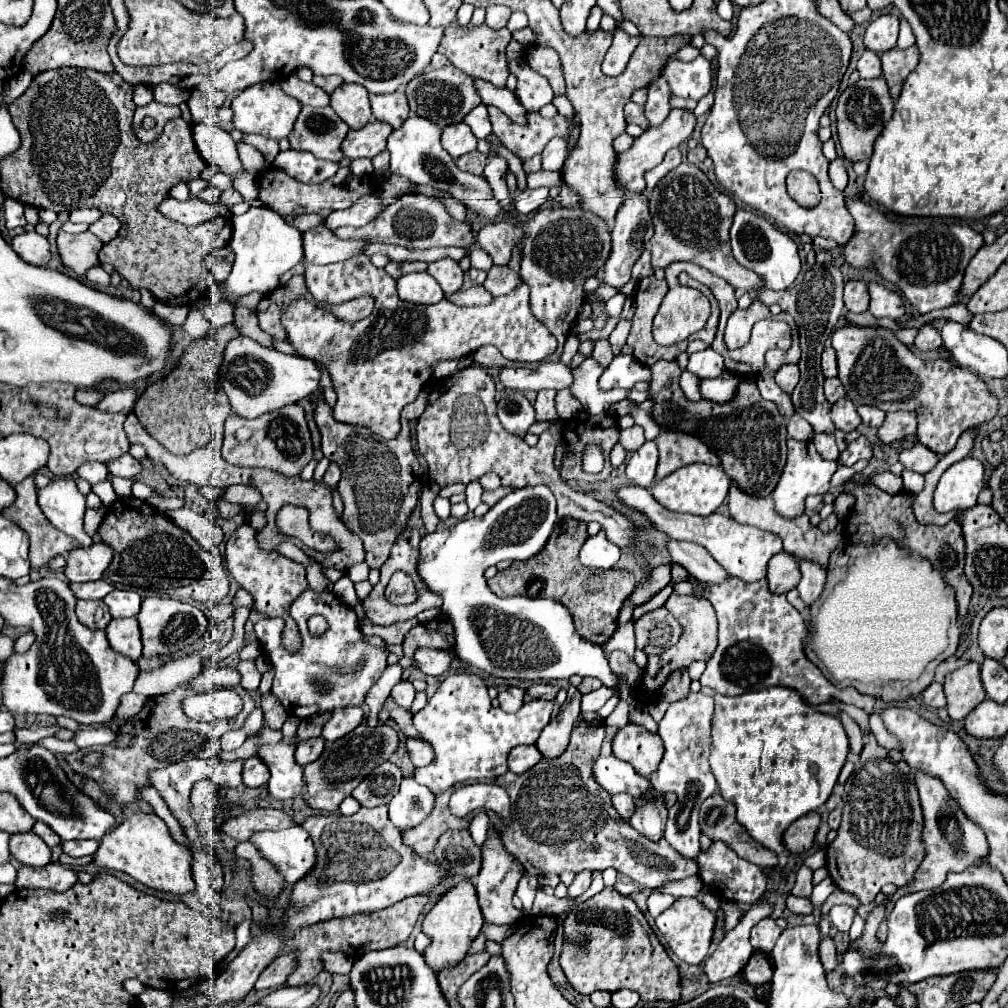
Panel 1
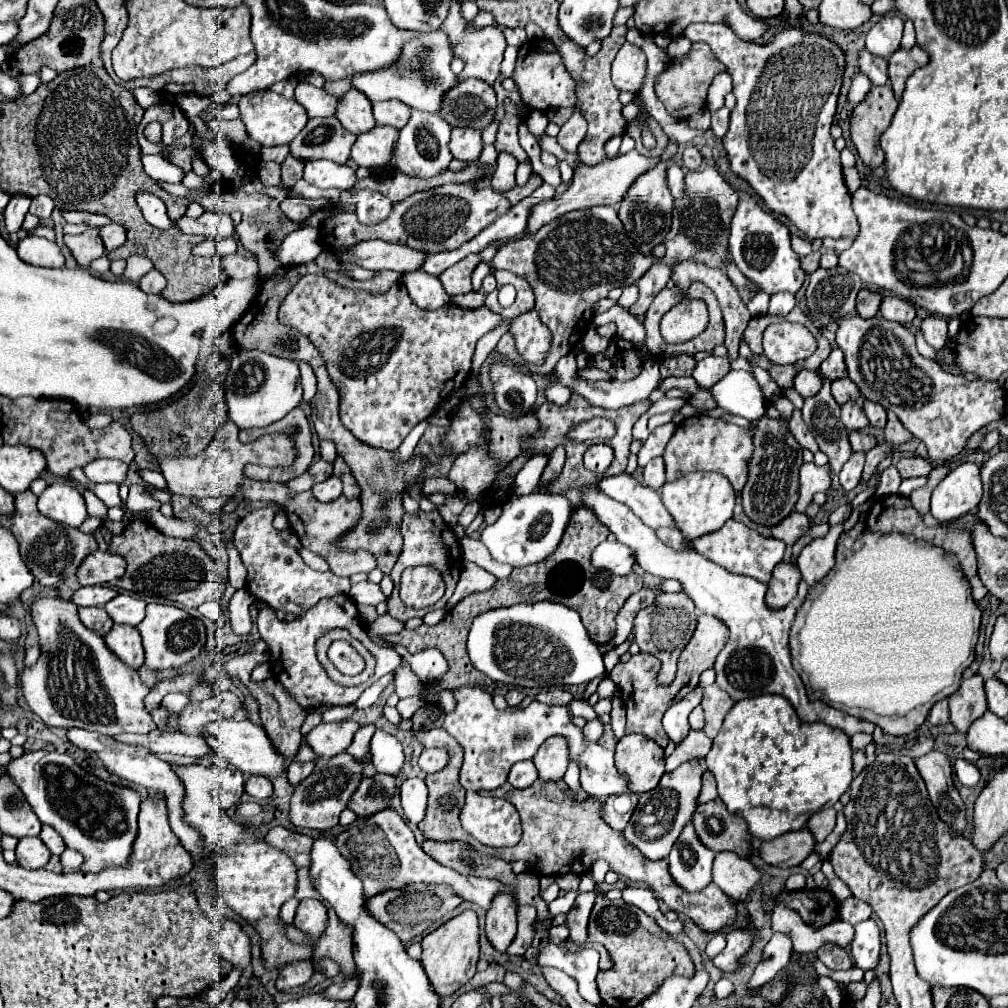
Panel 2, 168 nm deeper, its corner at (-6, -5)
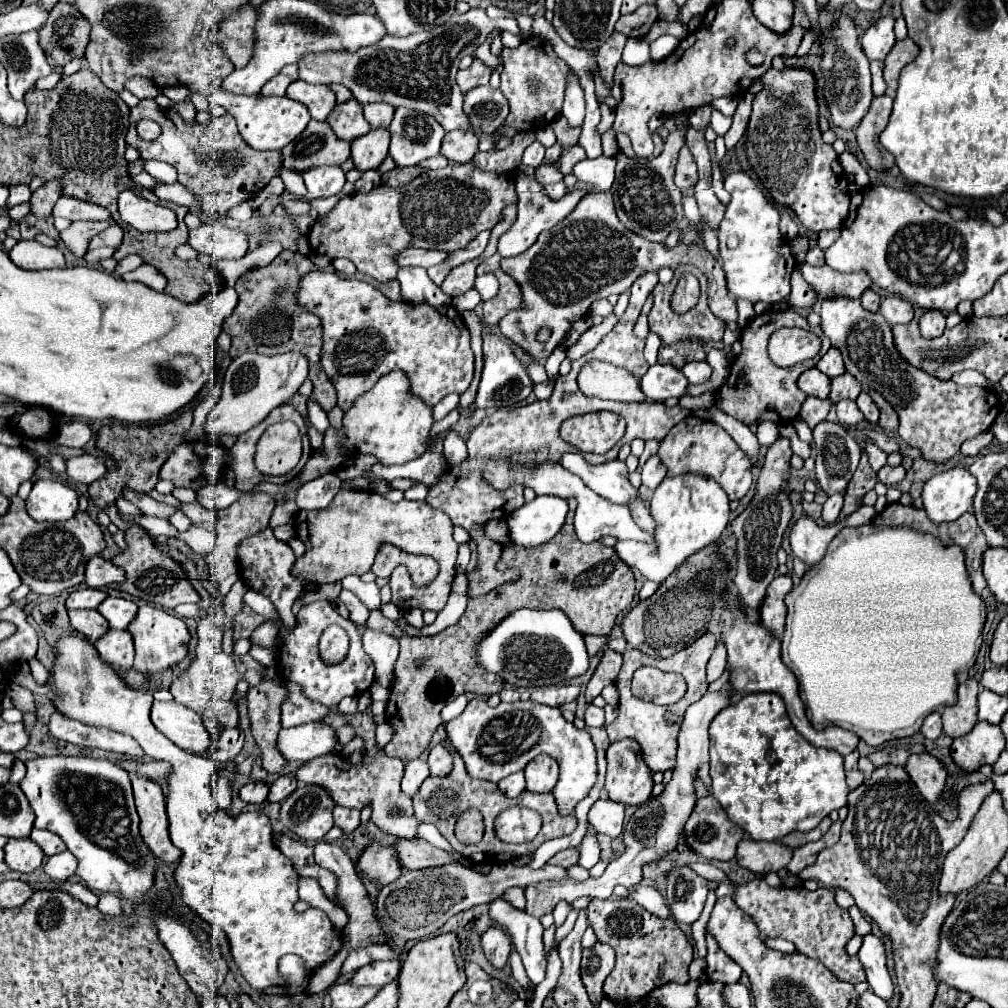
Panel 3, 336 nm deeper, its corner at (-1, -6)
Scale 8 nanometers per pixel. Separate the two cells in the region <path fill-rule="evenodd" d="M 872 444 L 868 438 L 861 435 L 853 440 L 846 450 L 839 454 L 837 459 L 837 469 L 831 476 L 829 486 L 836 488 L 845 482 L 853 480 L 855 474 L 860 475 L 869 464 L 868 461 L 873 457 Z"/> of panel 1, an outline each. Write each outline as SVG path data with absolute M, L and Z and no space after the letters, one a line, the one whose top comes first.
M861 435L858 439L853 440L853 442L846 447L846 450L839 454L837 460L840 460L842 464L846 464L846 466L852 466L852 464L856 464L856 462L860 460L869 461L873 457L872 447L868 438Z
M837 460L837 469L834 475L831 476L829 486L836 488L837 486L842 486L845 482L853 480L852 476L855 474L860 475L868 464L868 461L860 460L856 464L852 464L852 466L846 466L846 464L842 464L840 460Z

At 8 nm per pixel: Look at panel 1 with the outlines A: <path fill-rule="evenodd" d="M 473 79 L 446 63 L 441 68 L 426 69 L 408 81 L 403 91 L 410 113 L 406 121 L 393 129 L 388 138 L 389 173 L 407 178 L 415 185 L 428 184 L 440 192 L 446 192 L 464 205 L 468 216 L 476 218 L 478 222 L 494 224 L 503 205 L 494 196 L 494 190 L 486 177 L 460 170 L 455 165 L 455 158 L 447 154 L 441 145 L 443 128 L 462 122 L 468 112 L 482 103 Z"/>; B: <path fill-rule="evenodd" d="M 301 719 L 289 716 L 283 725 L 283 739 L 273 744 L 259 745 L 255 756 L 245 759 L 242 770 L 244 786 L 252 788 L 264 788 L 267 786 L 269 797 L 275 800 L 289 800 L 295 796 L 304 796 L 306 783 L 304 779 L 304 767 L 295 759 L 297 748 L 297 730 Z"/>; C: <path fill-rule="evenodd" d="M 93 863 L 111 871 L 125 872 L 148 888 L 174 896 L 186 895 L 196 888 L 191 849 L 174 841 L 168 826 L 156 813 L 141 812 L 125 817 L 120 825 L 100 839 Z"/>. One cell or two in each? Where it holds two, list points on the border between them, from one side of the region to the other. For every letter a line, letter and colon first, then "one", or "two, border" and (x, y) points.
A: two, border (410, 112), (432, 120), (442, 129)
B: two, border (255, 755), (262, 760), (269, 770), (270, 774), (266, 785)
C: one

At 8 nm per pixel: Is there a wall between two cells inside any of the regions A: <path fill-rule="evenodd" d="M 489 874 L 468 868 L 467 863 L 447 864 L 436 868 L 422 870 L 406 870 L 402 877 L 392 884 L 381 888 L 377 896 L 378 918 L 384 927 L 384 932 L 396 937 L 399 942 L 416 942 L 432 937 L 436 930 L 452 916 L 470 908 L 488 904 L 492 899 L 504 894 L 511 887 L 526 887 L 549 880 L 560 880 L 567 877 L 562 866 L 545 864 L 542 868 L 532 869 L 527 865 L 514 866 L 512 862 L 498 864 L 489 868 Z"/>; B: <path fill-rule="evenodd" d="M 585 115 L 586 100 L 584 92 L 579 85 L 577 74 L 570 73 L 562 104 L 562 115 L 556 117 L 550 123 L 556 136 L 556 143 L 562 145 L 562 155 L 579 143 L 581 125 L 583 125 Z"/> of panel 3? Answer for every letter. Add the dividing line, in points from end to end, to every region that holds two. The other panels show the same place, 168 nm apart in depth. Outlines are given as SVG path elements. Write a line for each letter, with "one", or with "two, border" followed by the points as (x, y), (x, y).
A: one
B: two, border (561, 115), (566, 119), (570, 127), (580, 126)

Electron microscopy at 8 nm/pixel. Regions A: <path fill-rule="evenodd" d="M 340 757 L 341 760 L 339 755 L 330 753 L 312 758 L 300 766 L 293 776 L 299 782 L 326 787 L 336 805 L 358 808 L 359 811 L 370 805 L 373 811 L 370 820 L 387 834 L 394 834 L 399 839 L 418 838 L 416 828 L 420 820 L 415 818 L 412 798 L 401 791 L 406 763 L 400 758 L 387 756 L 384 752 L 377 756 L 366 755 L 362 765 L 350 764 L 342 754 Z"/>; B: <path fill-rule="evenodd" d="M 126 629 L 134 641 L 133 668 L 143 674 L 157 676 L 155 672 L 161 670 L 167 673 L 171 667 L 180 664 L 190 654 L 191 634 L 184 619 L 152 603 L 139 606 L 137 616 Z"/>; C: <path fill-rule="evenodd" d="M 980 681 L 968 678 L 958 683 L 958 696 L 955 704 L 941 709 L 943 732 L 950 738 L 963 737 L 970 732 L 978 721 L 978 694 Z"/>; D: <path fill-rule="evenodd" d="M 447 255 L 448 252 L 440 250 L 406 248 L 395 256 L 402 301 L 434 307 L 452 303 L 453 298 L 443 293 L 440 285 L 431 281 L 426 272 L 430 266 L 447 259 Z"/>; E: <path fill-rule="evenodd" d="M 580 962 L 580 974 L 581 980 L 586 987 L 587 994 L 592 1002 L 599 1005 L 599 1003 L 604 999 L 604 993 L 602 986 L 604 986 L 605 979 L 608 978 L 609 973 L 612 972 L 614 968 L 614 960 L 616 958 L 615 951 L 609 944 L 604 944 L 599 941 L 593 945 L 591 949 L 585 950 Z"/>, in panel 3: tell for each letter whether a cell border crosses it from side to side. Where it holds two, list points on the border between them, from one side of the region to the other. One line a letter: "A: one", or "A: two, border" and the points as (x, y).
A: one
B: one
C: one
D: two, border (397, 268), (420, 266), (425, 269)
E: one

